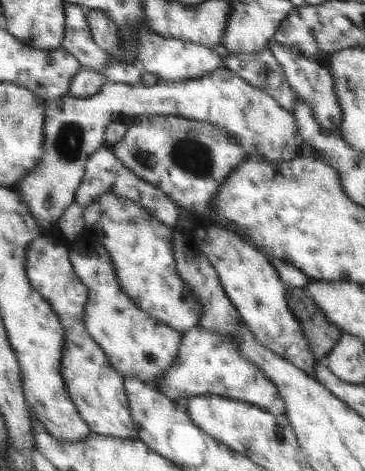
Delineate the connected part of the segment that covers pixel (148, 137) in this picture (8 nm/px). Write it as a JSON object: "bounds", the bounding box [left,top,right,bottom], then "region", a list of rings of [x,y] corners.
{"bounds":[109,114,249,214],"region":[[[149,114],[137,116],[127,128],[121,141],[109,145],[115,156],[137,176],[157,186],[165,192],[178,206],[193,214],[203,214],[213,208],[211,199],[223,187],[231,171],[239,167],[249,156],[235,142],[235,135],[221,126],[196,119],[186,119],[175,115]]]}

